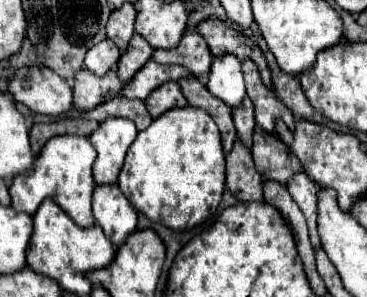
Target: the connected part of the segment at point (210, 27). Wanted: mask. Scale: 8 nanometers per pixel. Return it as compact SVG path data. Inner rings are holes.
M212 16L206 18L198 24L198 32L204 36L212 56L224 56L224 54L234 54L238 60L254 60L258 70L260 70L260 78L264 82L266 88L272 90L272 80L270 80L270 70L266 64L266 58L262 54L262 50L256 44L244 42L240 32L236 32L234 28L226 26L220 18Z

